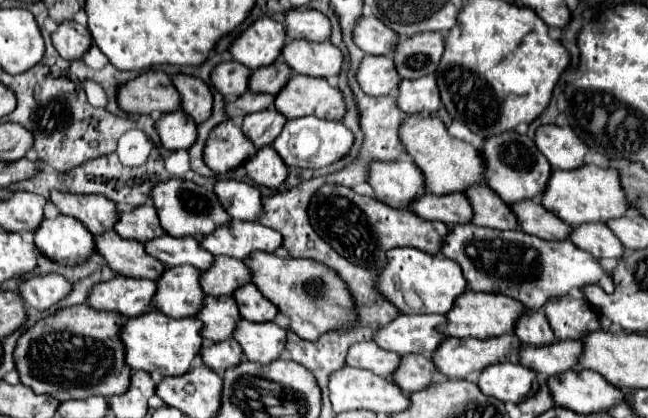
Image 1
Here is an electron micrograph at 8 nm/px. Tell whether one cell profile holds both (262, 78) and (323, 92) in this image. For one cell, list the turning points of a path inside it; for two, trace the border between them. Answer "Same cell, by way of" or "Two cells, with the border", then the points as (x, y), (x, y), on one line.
Two cells, with the border (275, 96), (278, 96), (279, 91), (281, 91), (281, 89), (289, 82), (289, 79), (292, 77), (292, 74)

